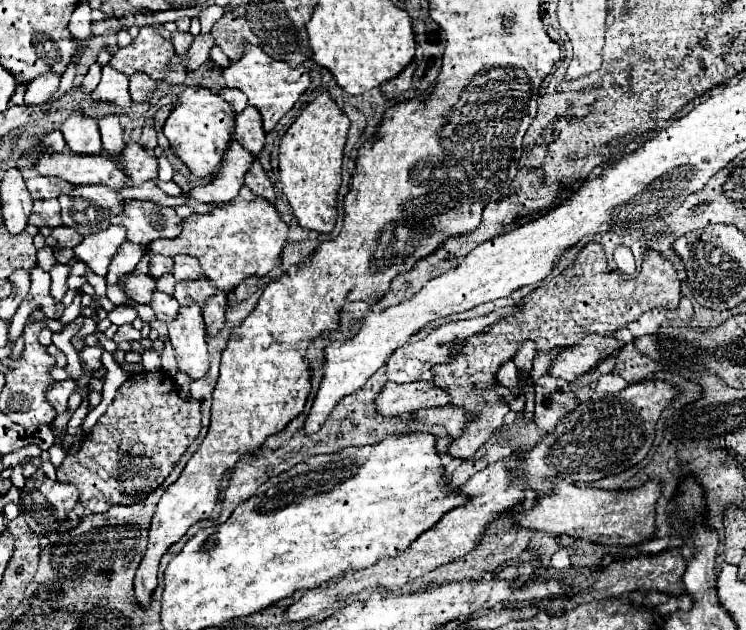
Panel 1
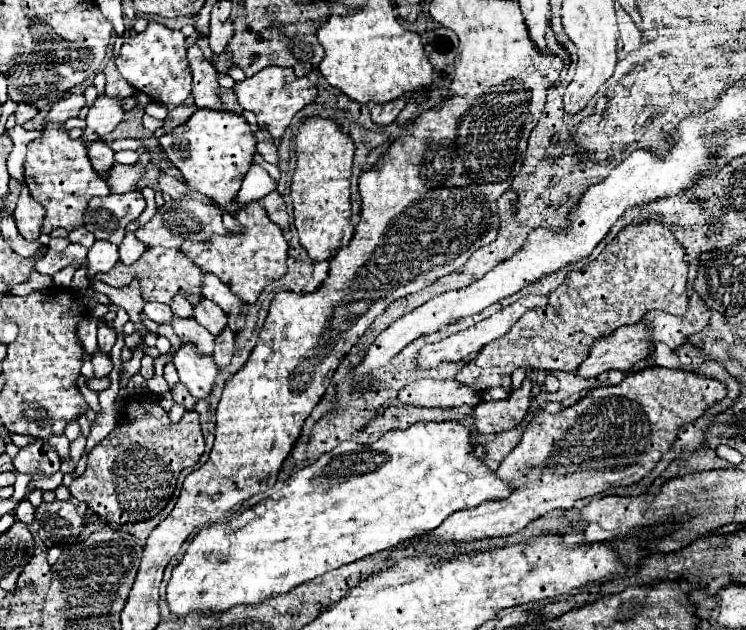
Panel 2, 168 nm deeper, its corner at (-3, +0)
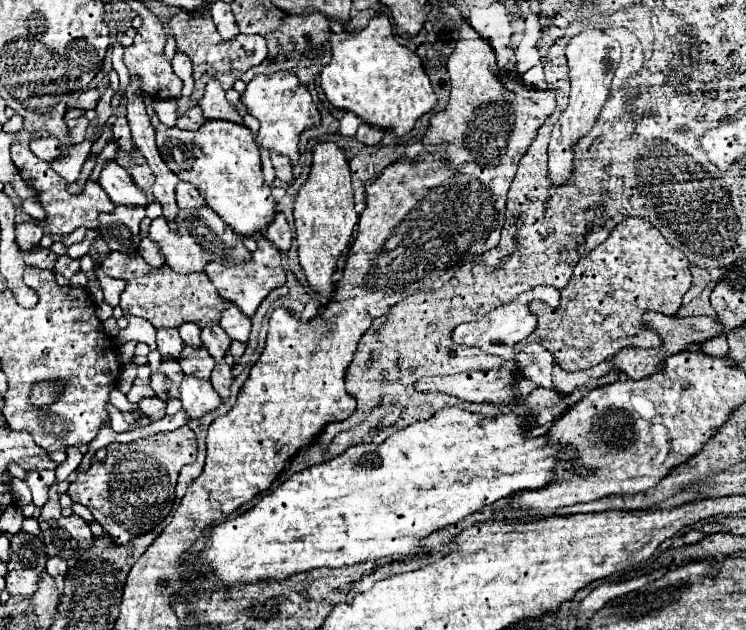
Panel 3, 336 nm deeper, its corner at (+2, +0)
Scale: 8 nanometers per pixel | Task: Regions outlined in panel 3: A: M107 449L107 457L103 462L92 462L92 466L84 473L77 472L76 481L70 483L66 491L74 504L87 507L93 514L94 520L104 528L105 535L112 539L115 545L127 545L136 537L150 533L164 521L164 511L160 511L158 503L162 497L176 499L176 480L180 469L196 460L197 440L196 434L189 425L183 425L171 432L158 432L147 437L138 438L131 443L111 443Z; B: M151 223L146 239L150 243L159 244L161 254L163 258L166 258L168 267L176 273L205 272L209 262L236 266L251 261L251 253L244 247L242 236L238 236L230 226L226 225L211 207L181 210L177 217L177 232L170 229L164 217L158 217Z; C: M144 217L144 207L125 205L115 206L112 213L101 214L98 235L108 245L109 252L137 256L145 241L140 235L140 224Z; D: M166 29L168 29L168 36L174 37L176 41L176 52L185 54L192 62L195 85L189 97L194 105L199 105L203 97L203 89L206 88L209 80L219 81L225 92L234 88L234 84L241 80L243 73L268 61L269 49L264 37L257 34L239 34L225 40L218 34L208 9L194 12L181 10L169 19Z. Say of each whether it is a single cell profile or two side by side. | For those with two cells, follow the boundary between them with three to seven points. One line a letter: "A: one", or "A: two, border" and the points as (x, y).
A: one
B: one
C: one
D: one

